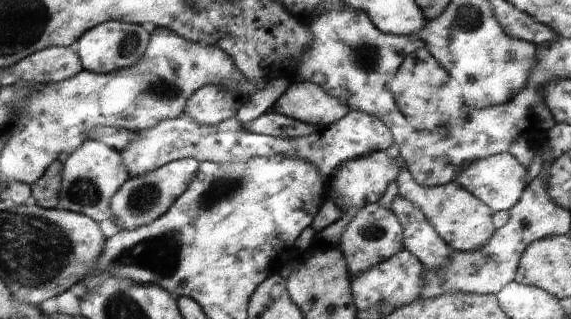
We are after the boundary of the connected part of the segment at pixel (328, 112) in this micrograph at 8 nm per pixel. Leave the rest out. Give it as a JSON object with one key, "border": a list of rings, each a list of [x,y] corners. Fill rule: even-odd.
{"border":[[[292,80],[270,110],[320,129],[348,113],[345,105],[325,88],[305,80]]]}

